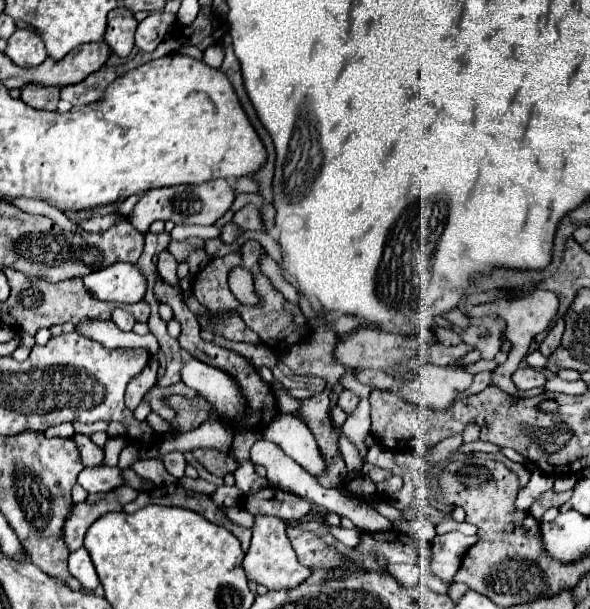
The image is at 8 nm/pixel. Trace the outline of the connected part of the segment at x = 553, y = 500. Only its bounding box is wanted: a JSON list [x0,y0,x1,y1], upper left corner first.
[530,490,572,520]

